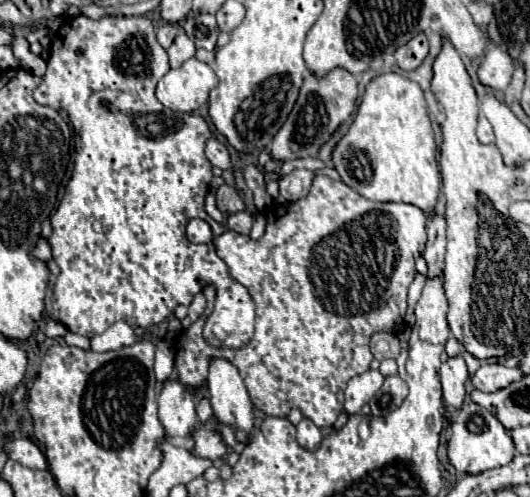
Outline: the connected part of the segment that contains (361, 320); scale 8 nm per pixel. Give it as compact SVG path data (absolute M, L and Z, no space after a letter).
M317 176L305 198L273 206L267 212L267 228L259 240L251 240L233 230L215 236L207 222L197 218L191 220L186 226L188 240L197 244L211 242L215 246L217 256L229 266L229 270L233 270L233 278L253 296L257 324L251 342L241 350L209 346L201 332L213 310L215 288L205 288L205 312L197 322L183 330L179 338L177 350L181 350L181 354L175 354L177 382L193 390L201 388L207 380L209 362L213 358L225 358L239 370L253 406L267 416L287 416L291 408L299 408L305 418L315 422L315 426L331 428L343 410L345 384L353 376L369 370L373 360L369 350L371 336L375 332L397 334L405 326L407 290L415 276L415 260L421 256L427 242L425 222L427 216L417 206L367 200L347 184L335 182L329 176Z

